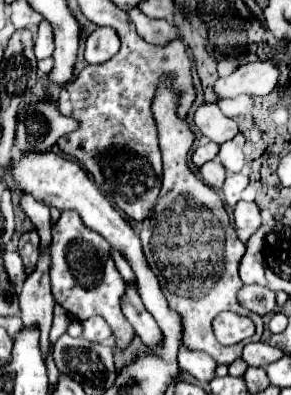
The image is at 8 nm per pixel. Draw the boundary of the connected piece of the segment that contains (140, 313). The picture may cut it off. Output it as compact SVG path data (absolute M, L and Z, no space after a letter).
M127 287L125 299L123 299L123 315L127 317L127 321L133 325L137 337L143 341L143 345L147 347L161 347L163 341L163 333L159 329L159 325L155 323L153 315L145 309L139 293L135 287Z

